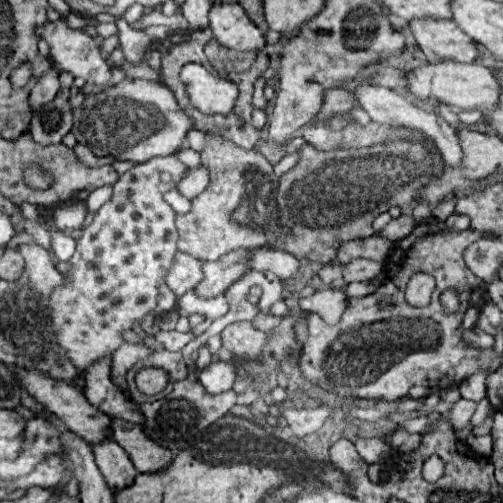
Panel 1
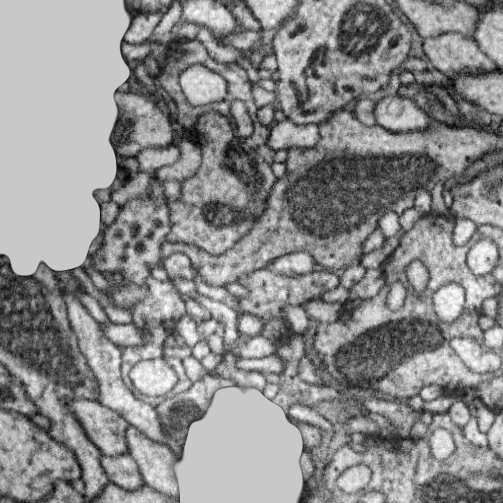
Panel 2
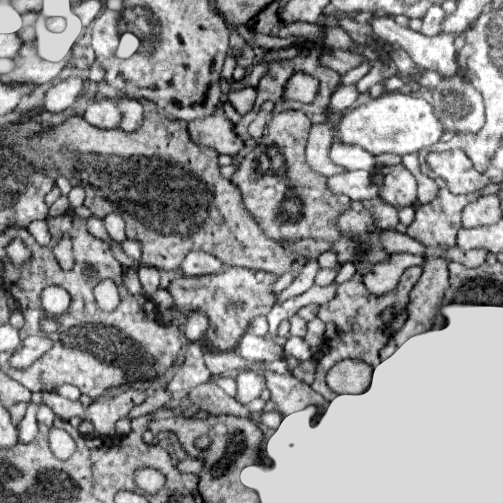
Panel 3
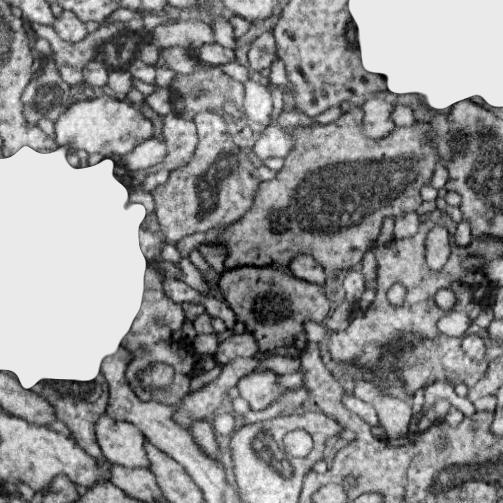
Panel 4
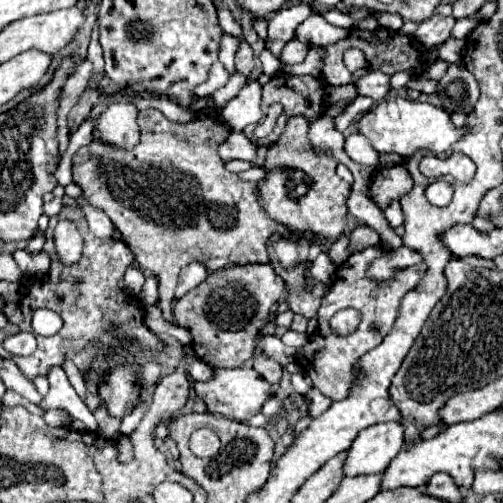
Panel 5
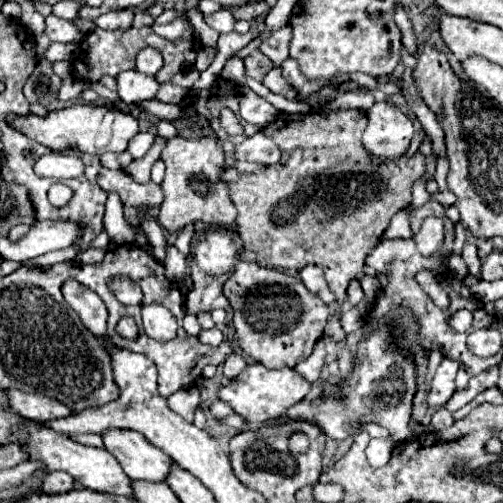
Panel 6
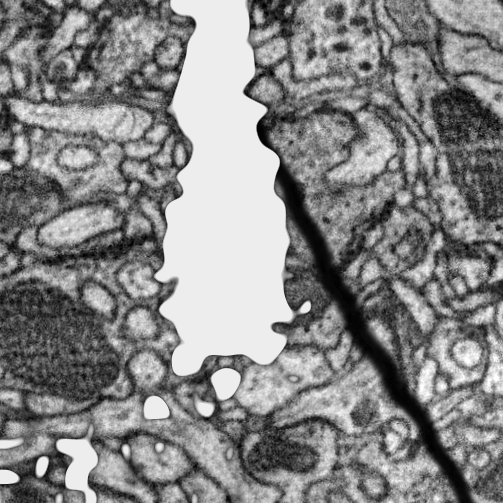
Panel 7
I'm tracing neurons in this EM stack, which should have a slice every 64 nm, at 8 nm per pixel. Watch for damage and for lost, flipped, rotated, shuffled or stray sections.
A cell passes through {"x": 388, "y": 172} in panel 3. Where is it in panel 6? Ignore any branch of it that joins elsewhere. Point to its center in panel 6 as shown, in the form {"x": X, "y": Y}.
{"x": 114, "y": 182}

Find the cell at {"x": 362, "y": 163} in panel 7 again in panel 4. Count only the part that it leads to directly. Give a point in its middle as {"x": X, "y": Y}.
{"x": 377, "y": 124}

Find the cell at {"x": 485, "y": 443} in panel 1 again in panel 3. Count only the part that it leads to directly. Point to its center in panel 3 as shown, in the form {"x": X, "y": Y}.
{"x": 28, "y": 426}

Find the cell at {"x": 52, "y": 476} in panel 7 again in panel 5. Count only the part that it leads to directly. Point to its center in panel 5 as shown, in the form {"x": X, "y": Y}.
{"x": 440, "y": 487}

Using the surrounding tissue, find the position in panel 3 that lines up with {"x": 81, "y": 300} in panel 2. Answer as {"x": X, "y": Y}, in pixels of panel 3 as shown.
{"x": 421, "y": 300}

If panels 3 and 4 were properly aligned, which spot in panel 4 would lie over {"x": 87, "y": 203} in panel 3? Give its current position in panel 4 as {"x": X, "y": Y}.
{"x": 415, "y": 203}

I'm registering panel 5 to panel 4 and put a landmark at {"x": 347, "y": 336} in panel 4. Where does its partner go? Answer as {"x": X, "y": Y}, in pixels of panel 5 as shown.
{"x": 155, "y": 336}

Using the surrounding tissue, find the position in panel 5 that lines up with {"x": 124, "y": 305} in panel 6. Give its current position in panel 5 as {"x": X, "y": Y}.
{"x": 378, "y": 305}

